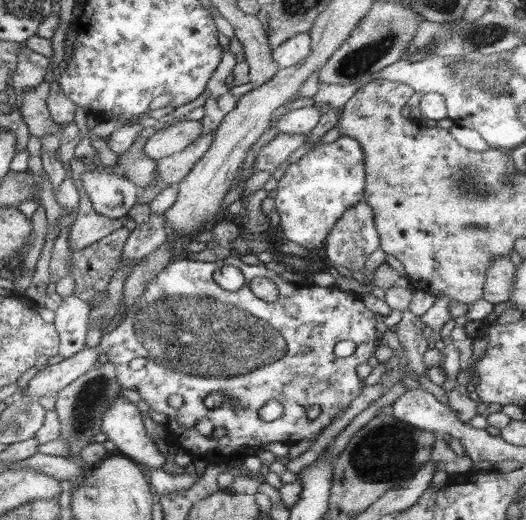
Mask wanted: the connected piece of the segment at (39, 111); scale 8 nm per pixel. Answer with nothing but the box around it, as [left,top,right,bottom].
[20,81,63,140]

